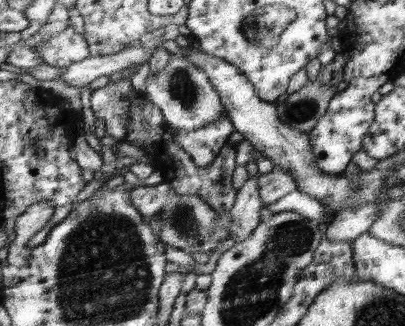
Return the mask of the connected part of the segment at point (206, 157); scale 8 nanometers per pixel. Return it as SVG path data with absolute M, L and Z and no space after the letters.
M224 109L217 119L201 129L178 131L177 143L191 156L198 168L206 168L226 148L229 137L234 132L234 125Z

